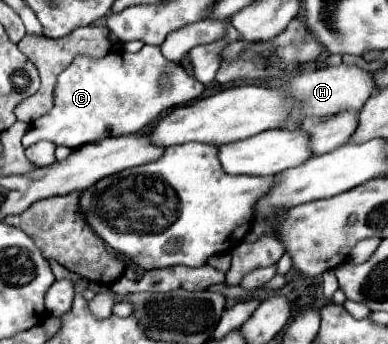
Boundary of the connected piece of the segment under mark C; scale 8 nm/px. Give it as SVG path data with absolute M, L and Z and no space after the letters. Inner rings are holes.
M144 45L138 53L112 51L104 59L76 57L58 77L52 111L30 125L22 137L22 145L30 147L38 141L50 141L76 149L104 137L138 133L154 123L166 109L190 103L200 97L202 91L204 85L190 77L180 63L168 61L160 47L154 45ZM162 79L168 79L168 87L160 83Z

